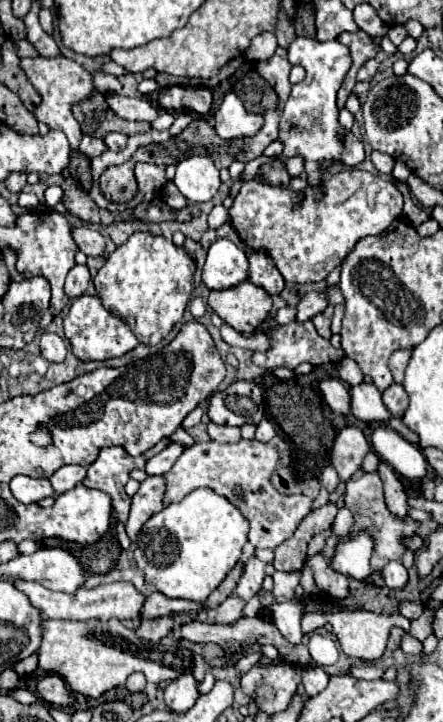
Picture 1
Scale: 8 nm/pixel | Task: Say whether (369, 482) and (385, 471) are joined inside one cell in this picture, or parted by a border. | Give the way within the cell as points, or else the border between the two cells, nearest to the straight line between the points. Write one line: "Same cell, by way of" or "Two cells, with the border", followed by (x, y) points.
Two cells, with the border (376, 472), (380, 476), (381, 484), (383, 485), (383, 494), (388, 511), (393, 516), (396, 516), (399, 520), (405, 520), (405, 518), (408, 515)

